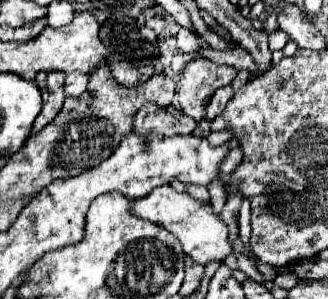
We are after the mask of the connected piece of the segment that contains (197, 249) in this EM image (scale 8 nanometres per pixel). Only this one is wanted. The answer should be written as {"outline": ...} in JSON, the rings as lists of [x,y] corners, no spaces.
{"outline":[[[160,186],[148,198],[134,200],[132,212],[148,222],[154,222],[158,226],[164,226],[166,230],[172,230],[176,238],[180,238],[184,252],[200,264],[218,260],[224,262],[228,254],[232,254],[232,244],[228,242],[228,226],[226,222],[212,210],[210,202],[202,202],[192,198],[186,192],[176,192],[172,186]]]}

